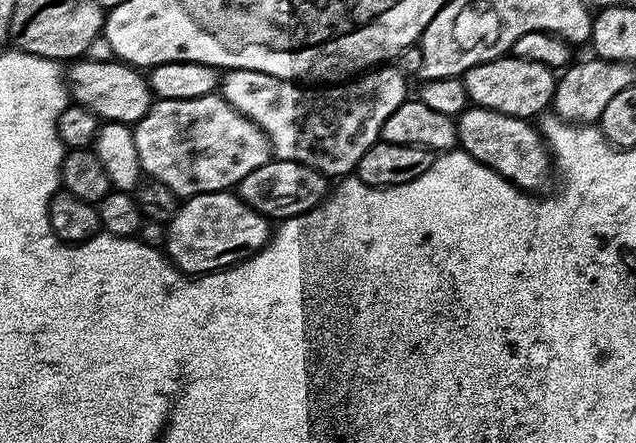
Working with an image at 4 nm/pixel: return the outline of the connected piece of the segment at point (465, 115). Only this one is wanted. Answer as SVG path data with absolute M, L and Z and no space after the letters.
M474 104L468 105L455 118L458 145L469 156L473 156L473 160L493 168L493 172L497 172L520 190L543 192L553 182L553 159L542 133L536 127L534 130L531 125L528 119L509 116L505 112L493 112Z

